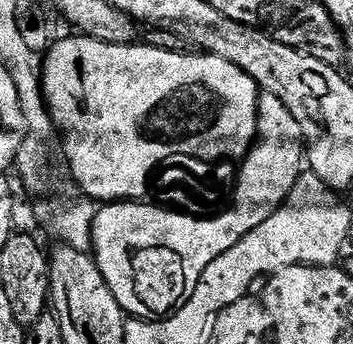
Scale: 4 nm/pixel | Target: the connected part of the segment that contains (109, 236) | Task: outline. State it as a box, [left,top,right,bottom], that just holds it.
[93,91,305,319]

